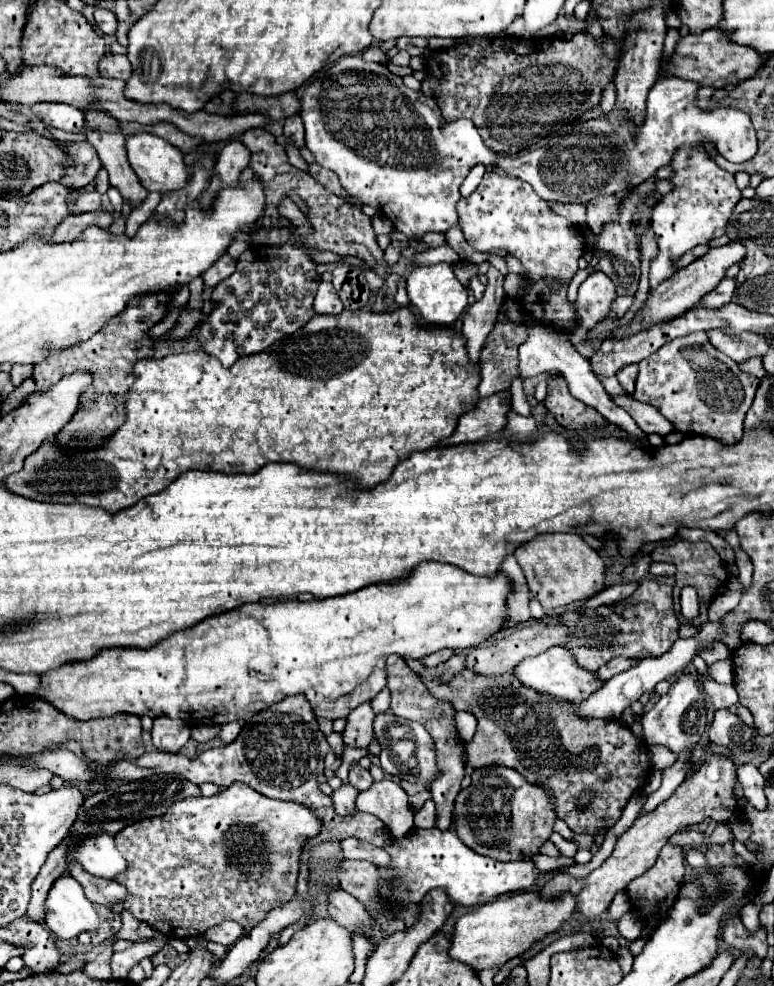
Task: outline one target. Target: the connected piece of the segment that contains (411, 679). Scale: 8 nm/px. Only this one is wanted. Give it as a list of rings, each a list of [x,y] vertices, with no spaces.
[[[390,655],[386,659],[386,671],[388,671],[388,689],[392,691],[392,705],[390,709],[404,719],[420,721],[426,731],[434,739],[436,747],[436,761],[438,761],[438,775],[430,783],[430,793],[436,803],[436,827],[440,831],[448,831],[452,827],[452,809],[454,799],[460,791],[460,781],[464,777],[464,741],[458,737],[454,729],[454,707],[446,701],[434,699],[426,685],[420,681],[420,677],[406,665],[406,661],[398,655]]]

